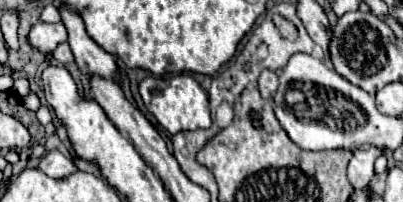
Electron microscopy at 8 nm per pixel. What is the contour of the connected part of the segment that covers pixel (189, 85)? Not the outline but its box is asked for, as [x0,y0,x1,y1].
[140,74,210,134]

